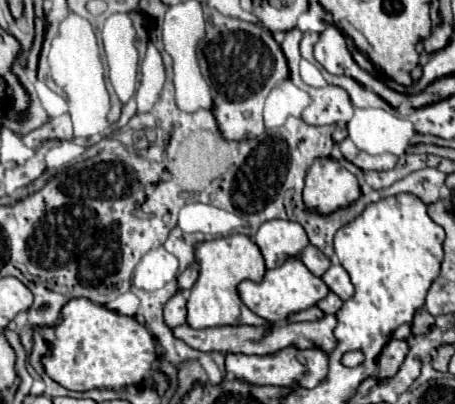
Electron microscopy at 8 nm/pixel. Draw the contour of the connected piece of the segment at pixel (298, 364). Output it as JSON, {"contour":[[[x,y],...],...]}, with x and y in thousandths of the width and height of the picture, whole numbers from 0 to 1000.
{"contour":[[[631,856],[622,866],[609,866],[604,876],[582,881],[543,881],[543,876],[495,876],[495,916],[508,921],[521,941],[538,941],[560,955],[635,955],[644,941],[653,941],[666,960],[692,960],[705,941],[714,941],[719,921],[719,886],[723,876],[705,861],[653,861]]]}

